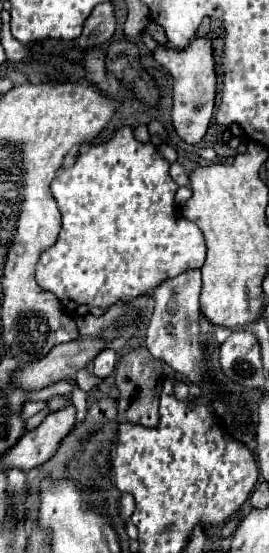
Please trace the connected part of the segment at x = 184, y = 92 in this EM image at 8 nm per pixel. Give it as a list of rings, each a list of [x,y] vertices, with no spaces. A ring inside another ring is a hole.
[[[196,38],[184,50],[158,46],[152,54],[160,66],[164,66],[174,78],[174,106],[172,106],[172,122],[182,140],[188,144],[196,144],[208,130],[214,112],[216,100],[216,62],[214,48],[210,38]]]

